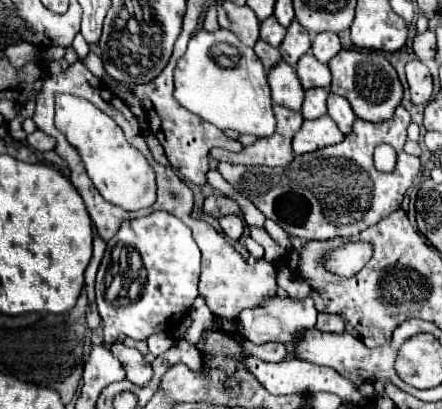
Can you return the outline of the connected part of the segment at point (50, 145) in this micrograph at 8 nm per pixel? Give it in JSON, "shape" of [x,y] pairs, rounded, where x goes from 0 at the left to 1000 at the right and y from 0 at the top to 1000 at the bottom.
{"shape":[[[84,315],[79,325],[70,325],[70,330],[61,330],[61,350],[66,350],[75,364],[93,369],[93,374],[124,364],[124,340],[120,340],[115,330],[88,320],[88,315]]]}

